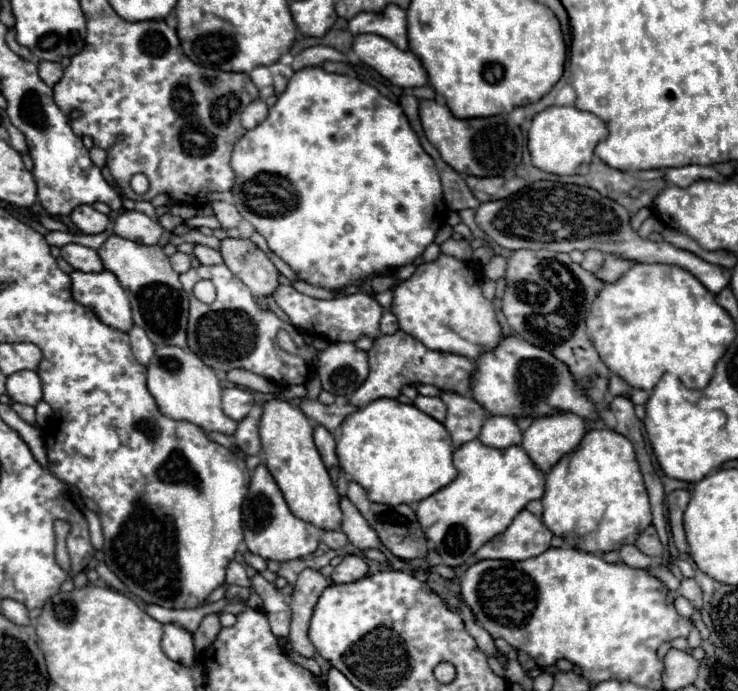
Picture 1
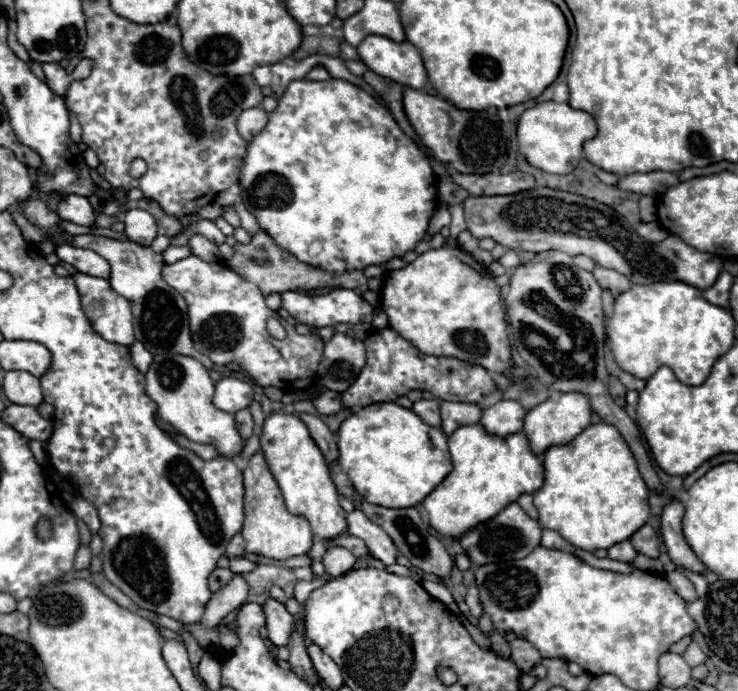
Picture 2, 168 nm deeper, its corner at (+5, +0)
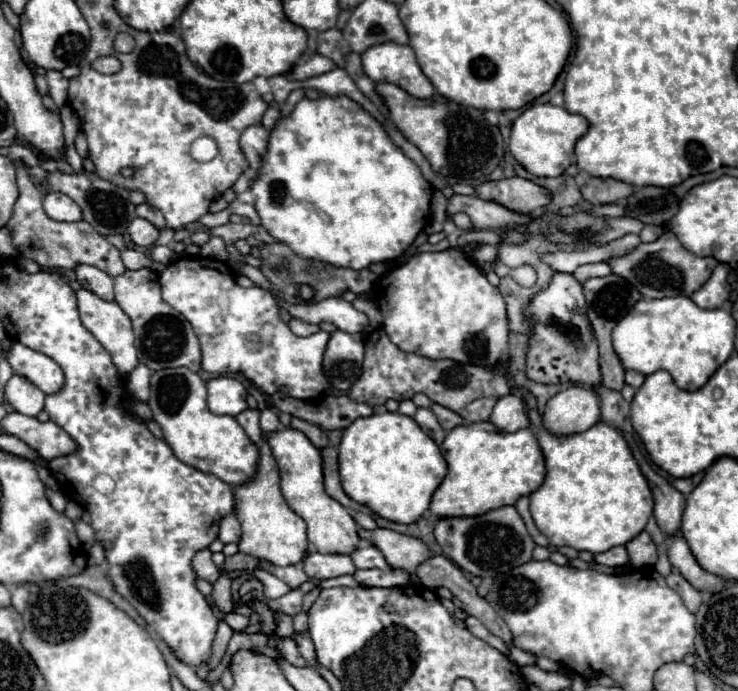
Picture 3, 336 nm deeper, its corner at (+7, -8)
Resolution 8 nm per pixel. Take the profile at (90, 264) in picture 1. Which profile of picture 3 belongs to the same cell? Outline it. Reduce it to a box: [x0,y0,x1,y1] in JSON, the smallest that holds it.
[77,266,113,300]

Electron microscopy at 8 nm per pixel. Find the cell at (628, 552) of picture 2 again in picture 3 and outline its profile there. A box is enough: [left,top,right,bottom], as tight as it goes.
[595,546,629,566]

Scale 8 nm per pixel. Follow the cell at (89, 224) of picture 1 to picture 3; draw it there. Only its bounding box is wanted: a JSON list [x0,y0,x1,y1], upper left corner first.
[43,192,81,222]

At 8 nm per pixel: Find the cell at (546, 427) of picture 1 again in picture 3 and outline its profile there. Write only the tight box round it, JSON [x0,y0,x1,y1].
[543,386,599,436]

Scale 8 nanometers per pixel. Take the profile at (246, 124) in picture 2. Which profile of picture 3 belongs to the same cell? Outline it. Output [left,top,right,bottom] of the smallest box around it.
[241,126,269,178]

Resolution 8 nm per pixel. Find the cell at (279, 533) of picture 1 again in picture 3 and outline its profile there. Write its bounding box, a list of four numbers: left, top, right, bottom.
[235,434,307,566]

